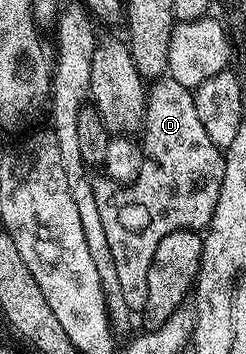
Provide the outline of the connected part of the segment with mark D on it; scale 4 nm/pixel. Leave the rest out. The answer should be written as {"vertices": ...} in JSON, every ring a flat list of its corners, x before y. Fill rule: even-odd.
{"vertices":[[165,74,147,89,146,95,148,105,144,111,142,129,142,147,145,153,141,172,136,180,127,186,118,186,109,178,101,178,100,181,97,179,94,184,98,210,103,214,104,222,108,226,110,254,114,254,114,266,118,266,122,298,126,298,126,306,133,314,143,313,146,306,150,264,158,244,171,231,207,229,214,214,214,206,218,206,218,194,222,190,224,177,224,152,217,144,210,142,206,126,202,126,202,118,198,118,193,89,182,86,182,82,174,82,172,76]]}

